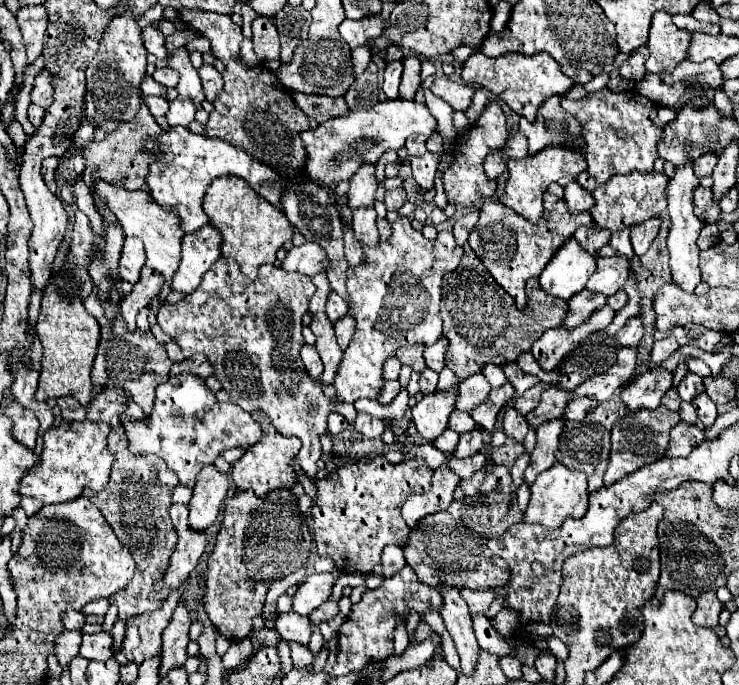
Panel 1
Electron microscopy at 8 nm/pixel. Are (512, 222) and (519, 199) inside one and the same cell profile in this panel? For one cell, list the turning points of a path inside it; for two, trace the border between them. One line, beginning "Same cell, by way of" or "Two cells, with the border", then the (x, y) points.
Two cells, with the border (499, 200), (500, 203), (514, 209), (524, 219), (537, 223), (543, 213), (543, 196), (547, 191)

